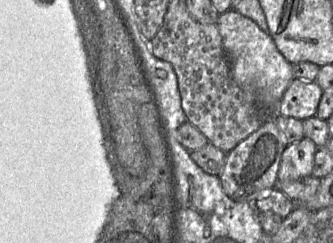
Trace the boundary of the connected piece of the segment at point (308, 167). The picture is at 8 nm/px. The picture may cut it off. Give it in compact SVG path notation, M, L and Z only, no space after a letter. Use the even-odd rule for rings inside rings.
M306 137L288 145L282 154L278 183L312 175L317 150L317 145Z

